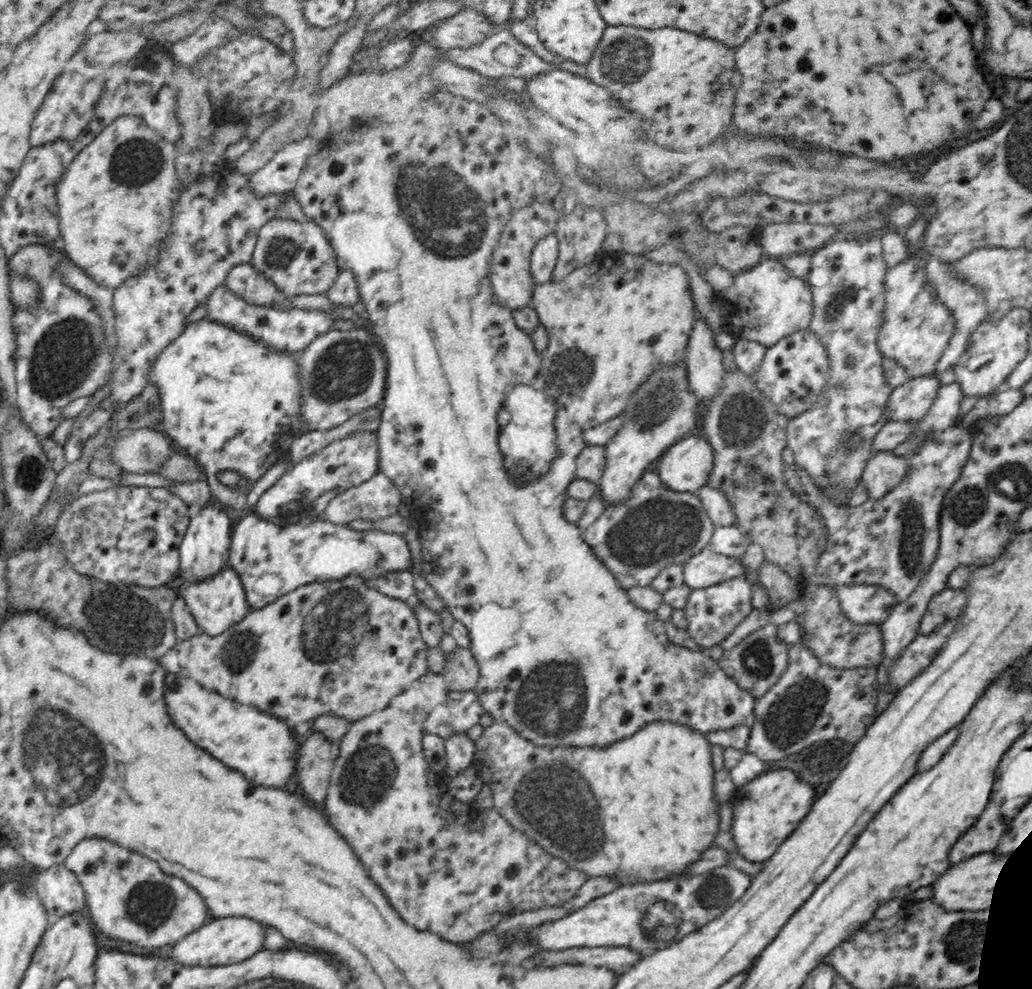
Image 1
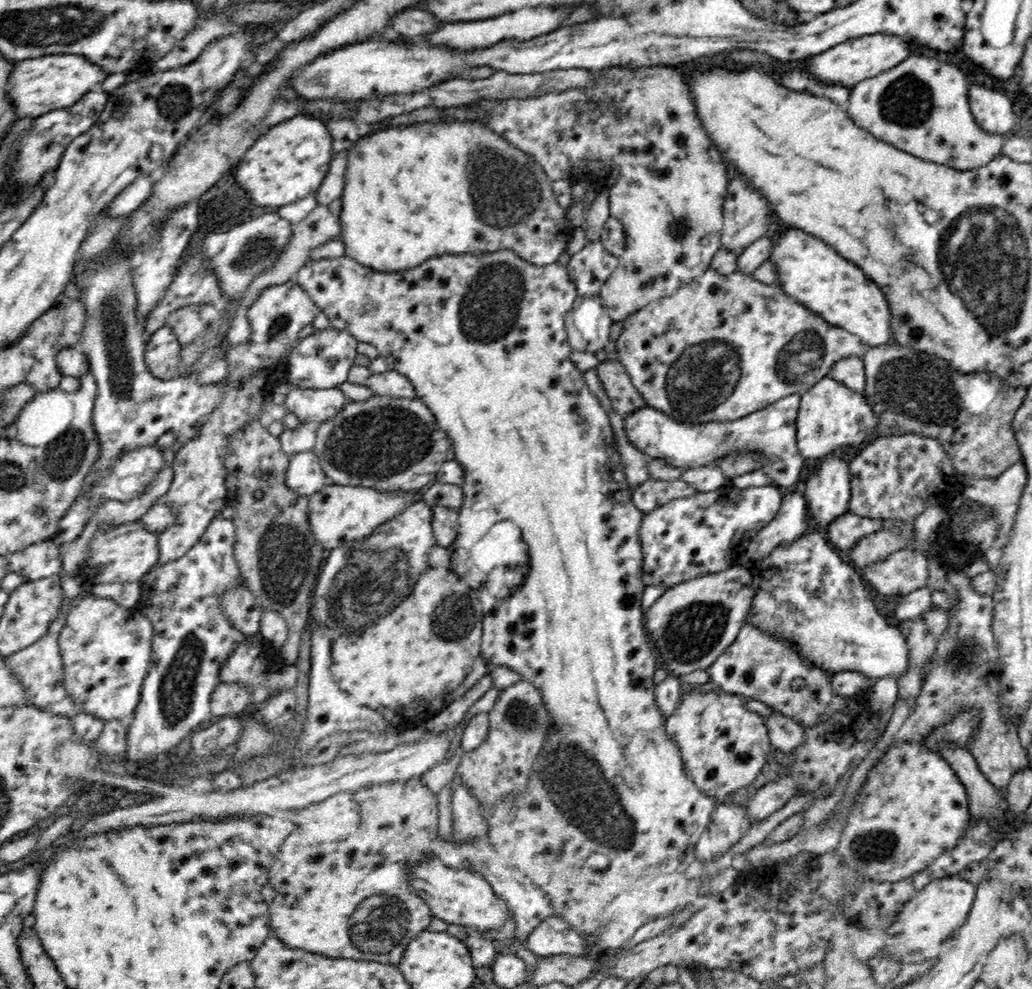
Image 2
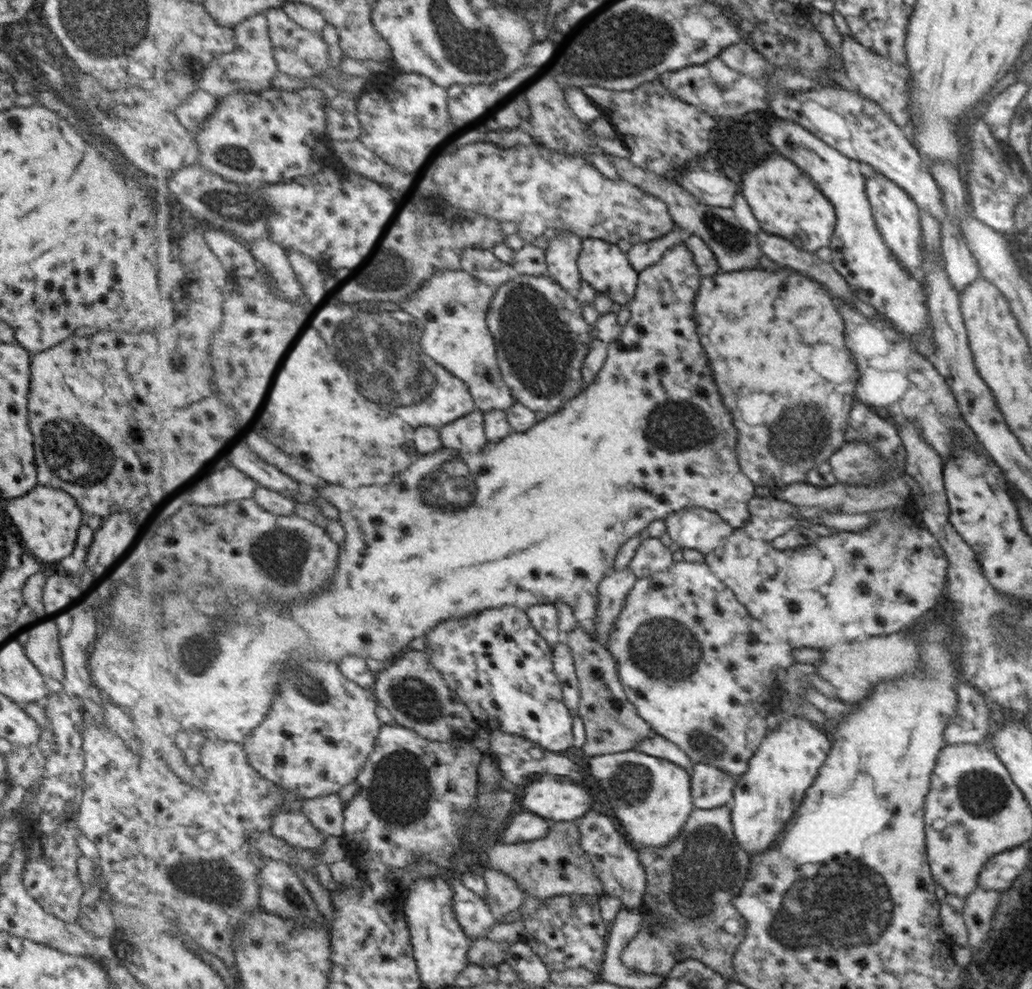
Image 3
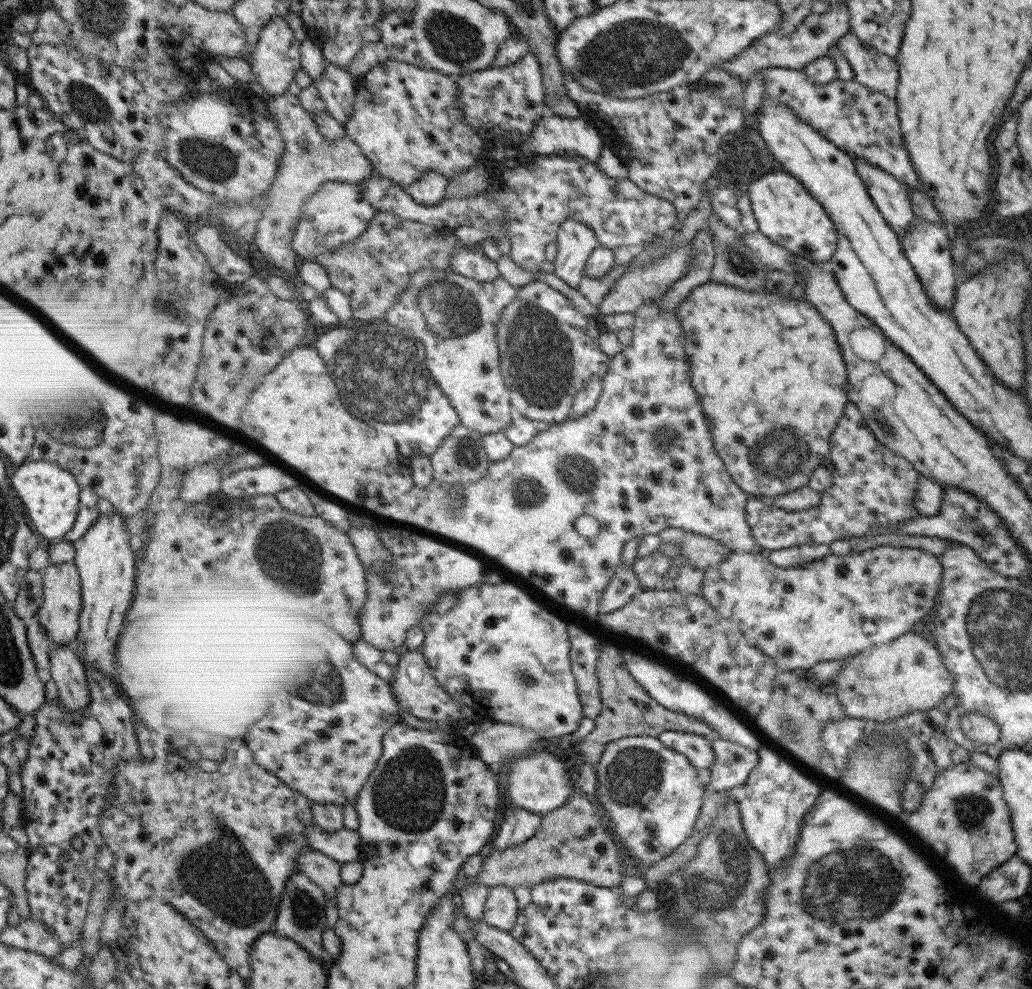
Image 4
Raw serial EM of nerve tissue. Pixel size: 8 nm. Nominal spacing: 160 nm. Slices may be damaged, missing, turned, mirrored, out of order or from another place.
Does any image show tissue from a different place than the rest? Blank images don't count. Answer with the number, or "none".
none

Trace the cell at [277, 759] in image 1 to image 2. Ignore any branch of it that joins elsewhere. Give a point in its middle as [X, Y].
[837, 288]

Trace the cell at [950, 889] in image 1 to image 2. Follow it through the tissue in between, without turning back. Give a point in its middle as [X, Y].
[40, 84]

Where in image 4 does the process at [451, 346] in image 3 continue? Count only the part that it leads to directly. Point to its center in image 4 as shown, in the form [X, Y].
[457, 318]

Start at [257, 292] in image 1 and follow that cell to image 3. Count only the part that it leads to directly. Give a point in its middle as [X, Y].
[327, 813]

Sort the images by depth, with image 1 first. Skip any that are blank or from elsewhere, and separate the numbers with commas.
1, 2, 3, 4

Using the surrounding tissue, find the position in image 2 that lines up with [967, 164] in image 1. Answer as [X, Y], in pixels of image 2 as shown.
[46, 797]

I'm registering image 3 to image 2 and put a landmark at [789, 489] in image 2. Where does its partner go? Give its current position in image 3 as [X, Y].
[575, 759]

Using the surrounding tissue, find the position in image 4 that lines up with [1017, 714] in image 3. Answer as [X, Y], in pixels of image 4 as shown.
[1012, 722]

